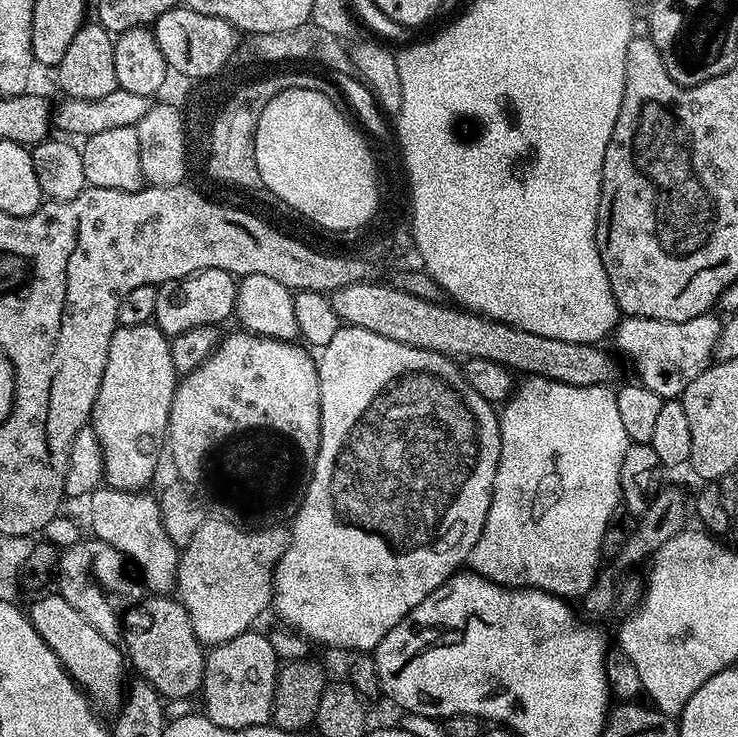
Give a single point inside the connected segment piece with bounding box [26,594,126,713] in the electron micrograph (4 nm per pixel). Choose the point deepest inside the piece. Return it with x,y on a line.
97,664

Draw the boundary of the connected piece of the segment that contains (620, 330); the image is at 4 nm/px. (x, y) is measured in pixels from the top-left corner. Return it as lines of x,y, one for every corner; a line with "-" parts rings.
716,314
690,318
686,322
624,316
614,329
615,351
632,363
635,379
644,384
646,390
658,394
665,401
674,400
683,397
686,386
690,386
690,382
713,363
721,327
721,317

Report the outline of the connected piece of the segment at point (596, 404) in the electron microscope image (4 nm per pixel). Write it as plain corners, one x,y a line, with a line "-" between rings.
528,376
521,379
514,395
505,400
499,409
500,437
502,438
502,450
498,470
494,478
494,490
492,501
486,514
486,522
482,526
482,534
474,546
474,550
467,558
471,571
492,580
495,584
502,584
506,588
540,588
543,592
552,592
555,596
565,598
583,597
584,593
592,589
592,583
601,571
602,563
602,538
606,534
606,526
610,518
618,511
622,504
620,494
620,475
624,469
626,450
630,443
626,429
622,426
622,417
618,414
618,402
616,392
608,386
593,386
579,388
562,382
548,380
544,376

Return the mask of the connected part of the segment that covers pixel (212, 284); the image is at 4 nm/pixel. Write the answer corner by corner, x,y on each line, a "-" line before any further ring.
202,270
157,287
158,306
154,323
171,338
182,334
182,330
194,330
194,326
207,324
223,325
223,320
232,320
236,311
237,277
226,270

